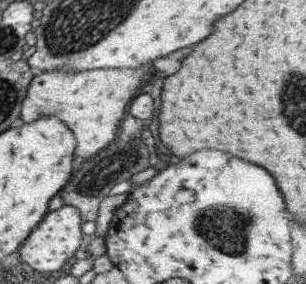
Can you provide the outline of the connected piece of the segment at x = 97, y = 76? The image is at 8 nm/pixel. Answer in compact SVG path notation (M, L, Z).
M80 70L36 72L26 88L21 102L20 119L23 123L39 117L57 117L73 133L76 143L74 155L91 158L118 137L119 121L126 114L133 90L139 84L143 70Z

